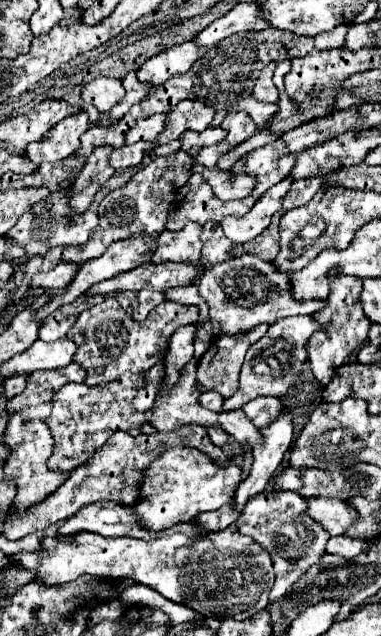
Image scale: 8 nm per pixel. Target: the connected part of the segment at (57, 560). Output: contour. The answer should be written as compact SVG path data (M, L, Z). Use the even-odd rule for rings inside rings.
M235 524L227 526L223 532L203 536L205 540L199 540L195 544L181 546L181 548L177 548L177 538L187 538L187 536L173 534L171 538L145 542L145 540L137 540L137 538L103 538L99 534L79 532L79 534L75 534L73 542L47 538L47 540L43 540L41 554L33 554L33 556L21 554L21 558L17 558L17 562L23 568L37 570L35 580L45 582L45 584L73 582L81 574L91 574L91 576L99 576L99 578L133 578L139 584L155 588L161 596L193 608L199 616L215 618L215 620L227 620L227 618L247 620L247 616L253 616L257 612L257 604L259 604L259 610L263 610L267 606L267 596L269 596L271 584L275 580L271 558L257 542L253 542L247 536L241 536L237 532Z

